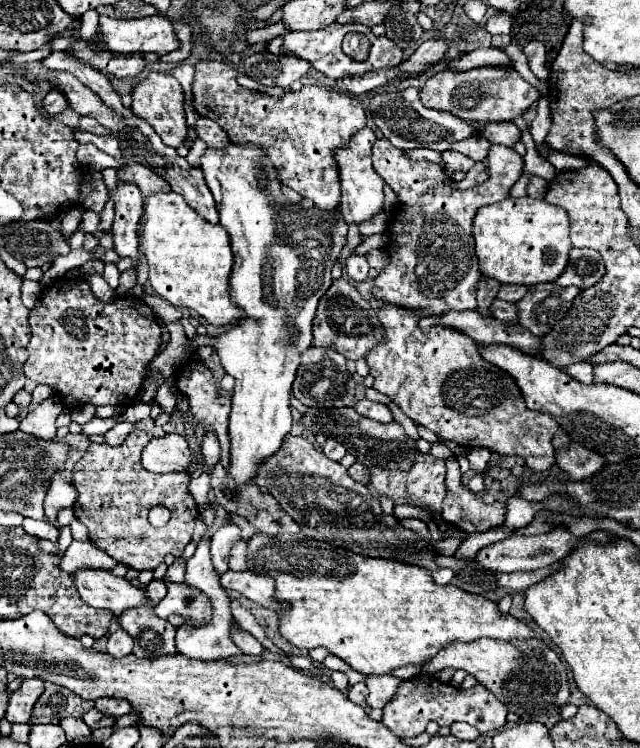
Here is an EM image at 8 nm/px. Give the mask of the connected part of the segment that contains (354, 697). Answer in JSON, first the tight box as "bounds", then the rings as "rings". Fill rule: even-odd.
{"bounds":[348,682,368,706],"rings":[[[362,682],[357,683],[356,685],[353,685],[350,689],[349,689],[349,693],[348,693],[348,698],[358,704],[358,705],[362,705],[365,706],[366,705],[366,697],[368,695],[368,689],[366,687],[366,685]]]}

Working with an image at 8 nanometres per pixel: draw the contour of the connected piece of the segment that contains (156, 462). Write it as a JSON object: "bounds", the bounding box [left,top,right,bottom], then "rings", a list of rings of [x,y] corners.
{"bounds":[142,433,194,473],"rings":[[[170,433],[162,439],[152,437],[148,447],[142,451],[142,465],[154,473],[176,473],[190,471],[194,453],[182,435]]]}

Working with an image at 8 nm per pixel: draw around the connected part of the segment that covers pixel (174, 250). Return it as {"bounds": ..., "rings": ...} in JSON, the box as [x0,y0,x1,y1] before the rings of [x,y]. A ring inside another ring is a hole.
{"bounds":[140,191,242,325],"rings":[[[174,191],[148,195],[144,199],[142,221],[140,247],[146,255],[156,295],[174,307],[194,309],[212,325],[236,323],[242,311],[230,301],[226,285],[234,263],[228,233],[220,225],[210,225]]]}

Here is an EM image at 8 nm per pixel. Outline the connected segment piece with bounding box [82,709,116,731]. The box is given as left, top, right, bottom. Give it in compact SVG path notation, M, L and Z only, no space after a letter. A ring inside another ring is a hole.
M90 709L90 711L82 717L82 721L94 731L94 729L100 729L100 727L112 727L116 719L108 719L106 715L100 715L100 711Z

